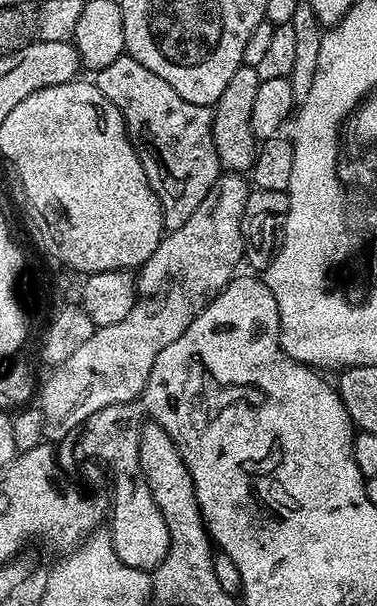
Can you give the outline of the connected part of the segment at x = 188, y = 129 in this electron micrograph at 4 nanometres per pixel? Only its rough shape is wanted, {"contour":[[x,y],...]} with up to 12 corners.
{"contour":[[123,55],[94,85],[120,111],[167,230],[220,176],[209,105]]}

